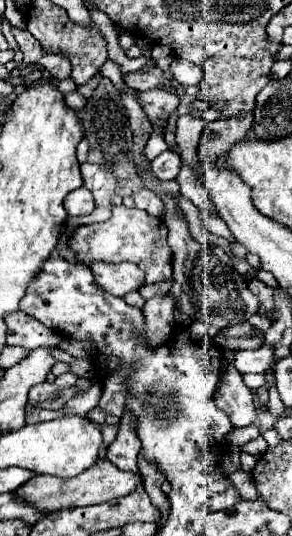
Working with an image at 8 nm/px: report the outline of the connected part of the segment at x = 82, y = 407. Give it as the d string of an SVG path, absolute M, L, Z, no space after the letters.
M93 385L89 391L85 391L85 393L77 395L77 397L73 397L71 401L67 401L65 409L71 409L73 413L77 413L77 415L83 417L83 415L87 415L93 407L97 407L99 397L101 397L101 385Z

